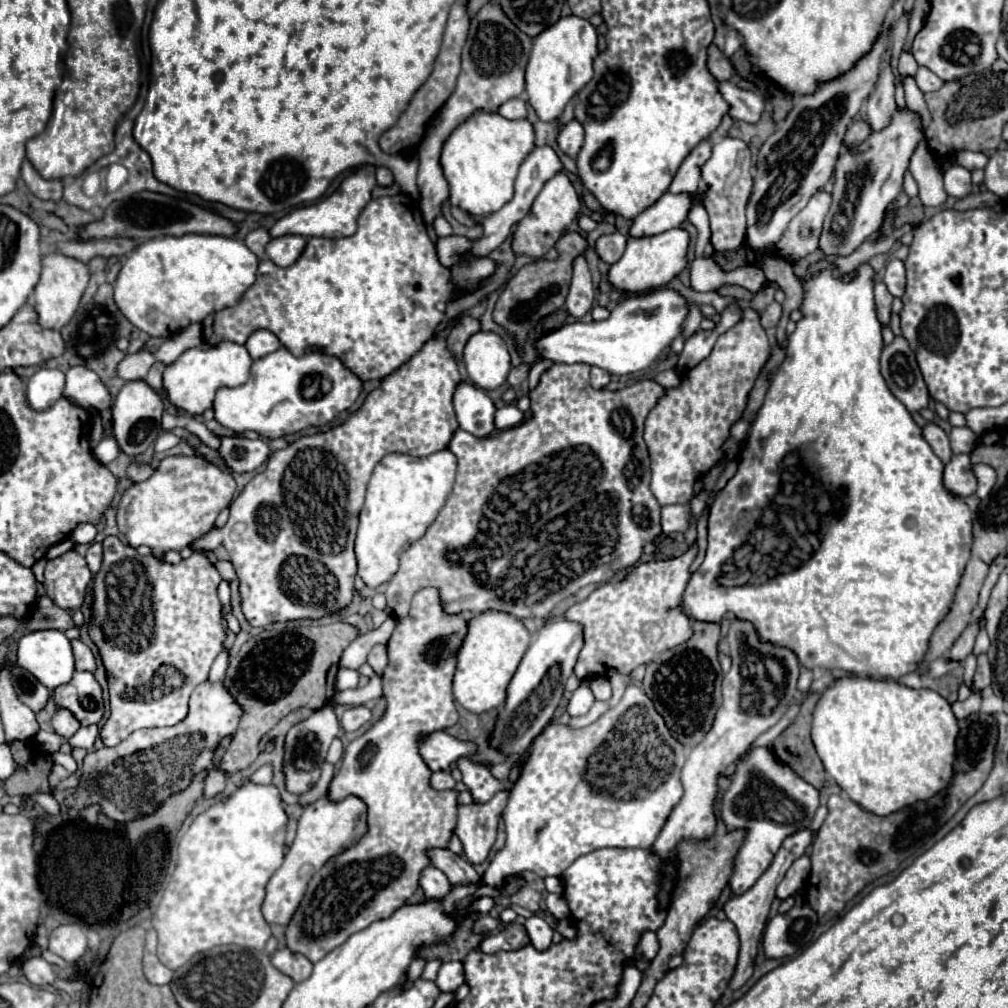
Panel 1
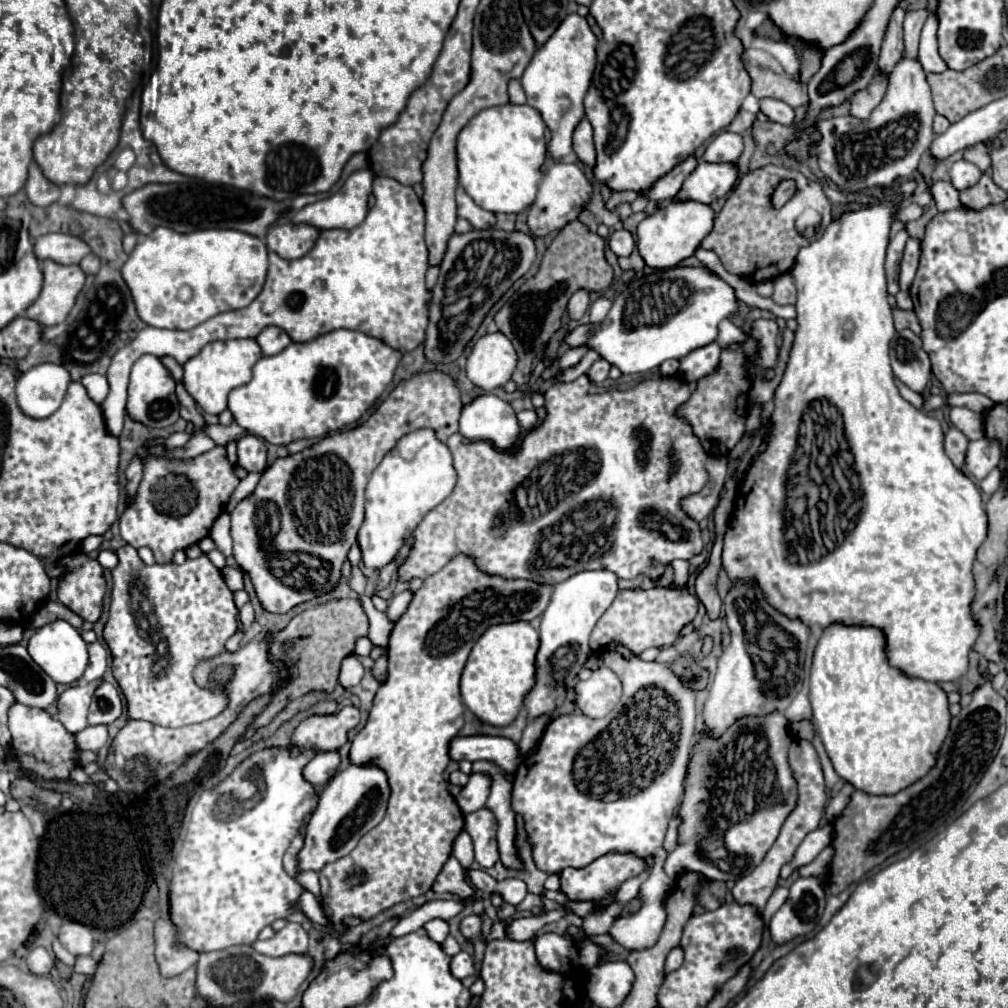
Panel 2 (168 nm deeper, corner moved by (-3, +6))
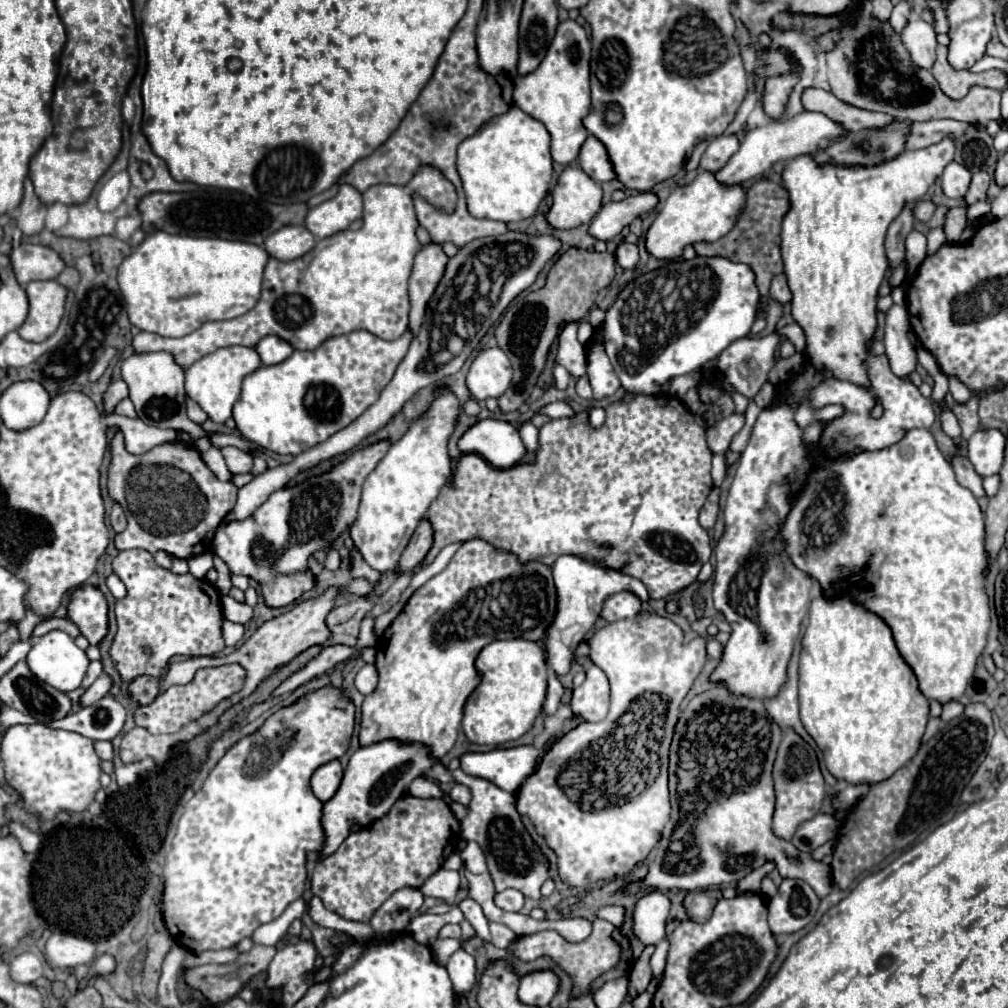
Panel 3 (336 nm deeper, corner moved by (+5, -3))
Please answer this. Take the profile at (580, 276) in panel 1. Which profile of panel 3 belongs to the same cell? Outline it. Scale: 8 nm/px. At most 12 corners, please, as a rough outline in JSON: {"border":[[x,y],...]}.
{"border":[[577,323],[559,335],[557,363],[573,377],[587,371],[585,347],[577,341]]}

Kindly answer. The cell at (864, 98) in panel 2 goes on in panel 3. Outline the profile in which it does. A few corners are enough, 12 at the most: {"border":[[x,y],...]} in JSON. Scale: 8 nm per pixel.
{"border":[[861,11],[831,91],[897,119],[1001,123],[1001,93],[939,91],[889,21]]}

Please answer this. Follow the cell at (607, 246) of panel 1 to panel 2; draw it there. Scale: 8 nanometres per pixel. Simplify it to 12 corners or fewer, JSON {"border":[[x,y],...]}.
{"border":[[617,230],[609,236],[609,248],[617,256],[635,250],[631,232]]}

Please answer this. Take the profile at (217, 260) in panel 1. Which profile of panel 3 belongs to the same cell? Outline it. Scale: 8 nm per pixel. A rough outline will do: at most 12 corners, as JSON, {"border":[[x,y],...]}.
{"border":[[147,235],[117,281],[137,329],[251,311],[267,251]]}

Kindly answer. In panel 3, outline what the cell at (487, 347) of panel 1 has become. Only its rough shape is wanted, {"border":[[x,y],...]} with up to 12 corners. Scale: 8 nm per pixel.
{"border":[[483,349],[467,387],[477,401],[501,397],[511,385],[511,361]]}

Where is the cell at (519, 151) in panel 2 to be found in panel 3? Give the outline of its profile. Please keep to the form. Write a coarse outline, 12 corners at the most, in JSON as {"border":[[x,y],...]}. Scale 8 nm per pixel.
{"border":[[517,105],[457,149],[469,213],[533,217],[553,177]]}

